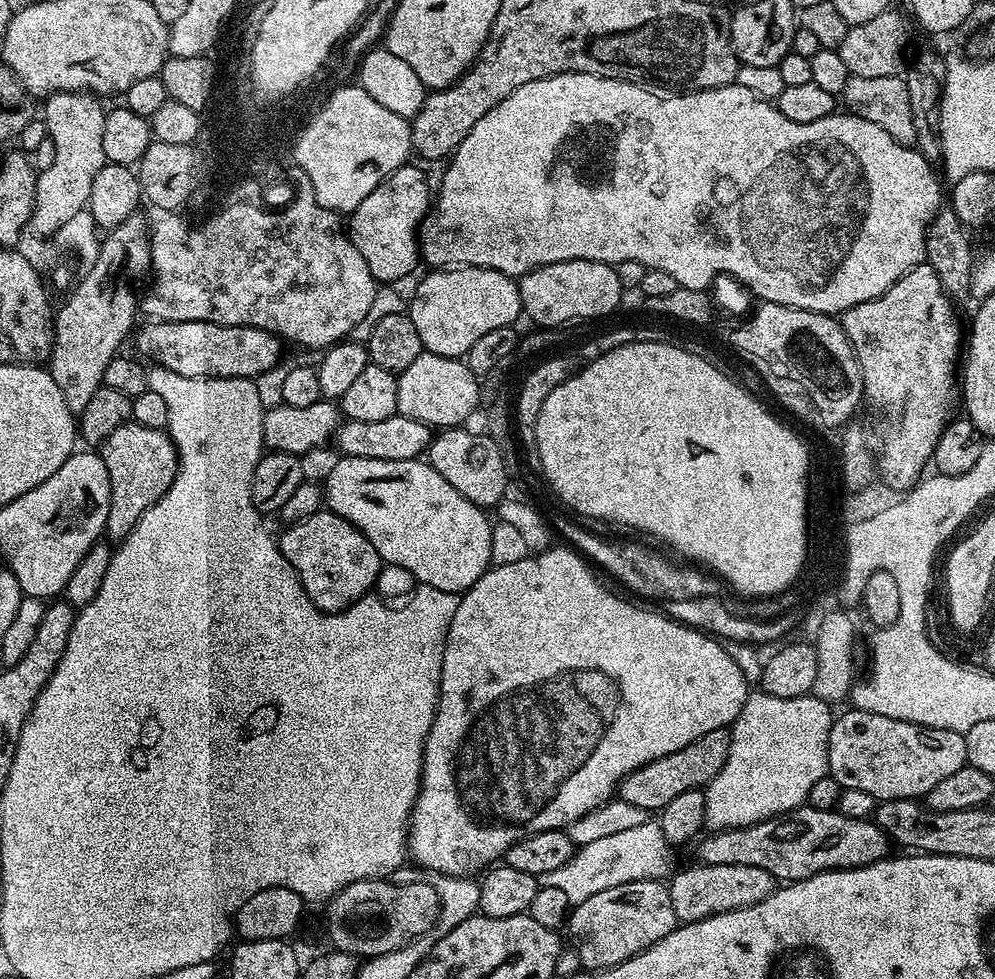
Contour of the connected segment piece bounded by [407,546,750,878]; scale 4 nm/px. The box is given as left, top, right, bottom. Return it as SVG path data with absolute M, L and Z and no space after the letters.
M549 546L542 552L529 554L520 562L489 567L482 578L460 596L458 610L454 610L444 643L440 701L436 704L436 717L424 743L420 793L408 822L407 855L411 859L413 856L422 867L429 868L432 874L472 878L495 865L510 846L528 836L567 829L569 824L582 818L582 814L613 799L626 774L646 766L646 762L674 754L674 750L682 750L682 746L690 746L694 738L702 738L702 734L710 734L710 730L728 728L748 701L750 685L719 639L615 596L596 581L595 574L584 565L586 560L581 553L568 546L561 547Z

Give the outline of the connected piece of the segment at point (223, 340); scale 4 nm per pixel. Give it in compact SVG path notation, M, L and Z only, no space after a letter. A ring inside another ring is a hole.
M162 320L159 322L148 322L148 325L137 331L136 348L141 352L141 357L149 356L153 365L174 370L174 374L186 374L190 378L206 376L215 378L217 376L242 376L245 378L257 378L263 372L268 372L280 360L280 347L282 341L280 337L272 332L267 332L261 328L251 328L250 326L226 326L225 324L215 324L214 322L202 322L201 320Z

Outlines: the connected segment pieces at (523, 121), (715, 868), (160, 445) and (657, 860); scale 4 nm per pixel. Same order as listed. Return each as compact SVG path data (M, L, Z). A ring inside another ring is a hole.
M563 72L550 78L526 82L526 86L518 86L518 90L514 90L509 96L502 98L502 102L498 102L498 106L494 106L494 110L489 110L483 118L478 118L478 122L474 122L474 130L470 130L470 134L466 134L466 138L462 138L462 142L456 147L456 151L452 153L447 161L447 164L449 163L448 169L445 170L444 177L440 180L440 193L437 196L435 193L434 203L418 229L420 255L423 263L425 265L428 263L427 267L432 270L449 266L489 268L490 270L498 270L502 274L513 278L519 278L525 272L533 272L535 268L541 268L554 262L593 260L594 262L602 262L603 264L614 266L618 262L633 260L634 262L642 262L645 268L666 270L666 274L671 274L674 277L674 282L681 288L705 290L711 285L717 275L724 273L736 277L757 301L766 304L794 306L811 312L825 312L827 316L843 314L846 310L850 310L850 306L858 306L858 302L870 302L872 296L886 294L886 290L890 290L890 286L894 286L894 282L898 282L910 270L914 270L920 264L925 263L927 228L937 212L940 211L942 201L940 201L940 184L936 181L935 170L932 169L935 167L919 150L915 147L898 143L894 138L890 138L890 134L886 134L886 130L882 130L882 126L874 126L874 122L866 122L866 118L851 114L840 115L833 114L826 118L818 118L818 122L790 122L790 118L786 118L786 114L782 114L777 110L775 103L754 95L750 90L746 90L746 86L737 83L728 84L725 88L703 88L701 92L689 92L687 90L679 92L676 90L653 90L643 84L631 84L625 80L602 78L601 76L582 74L581 72Z
M693 863L693 868L675 871L667 881L670 902L674 906L674 914L680 924L693 924L718 914L726 914L730 910L742 910L746 906L754 906L762 902L776 891L778 882L766 870L758 870L758 866L730 866L729 864Z
M129 422L114 429L104 439L98 453L109 470L112 499L104 531L109 541L119 542L128 537L140 515L154 506L154 502L166 494L170 482L174 482L178 463L176 444L165 429Z
M647 820L633 829L581 845L565 866L538 876L537 885L541 888L557 887L566 896L569 905L575 906L595 894L610 890L613 886L625 885L626 882L665 879L671 871L670 851L659 821Z

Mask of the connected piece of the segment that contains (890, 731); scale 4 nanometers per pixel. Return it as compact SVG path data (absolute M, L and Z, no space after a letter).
M853 707L851 711L852 712L844 712L841 716L839 713L839 715L833 719L832 729L828 735L828 775L834 777L834 779L840 783L841 788L862 790L865 794L873 796L878 802L881 800L914 800L927 797L928 792L934 790L934 786L938 786L938 782L942 782L942 778L946 778L950 774L955 774L957 770L962 770L964 765L968 763L968 741L963 732L931 728L930 726L922 726L914 722L902 722L898 718L886 718L882 714L864 712L857 707Z

